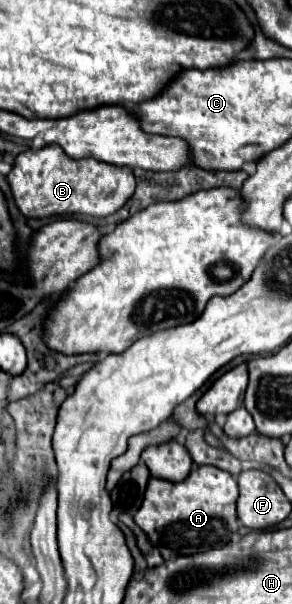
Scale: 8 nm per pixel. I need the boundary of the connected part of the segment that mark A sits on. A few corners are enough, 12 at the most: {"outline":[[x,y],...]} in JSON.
{"outline":[[152,476],[134,520],[166,560],[226,546],[238,482]]}

